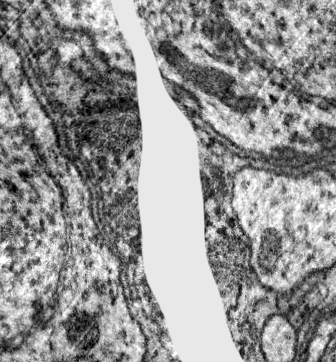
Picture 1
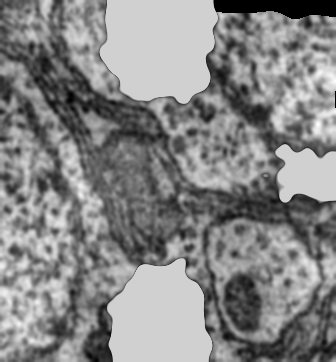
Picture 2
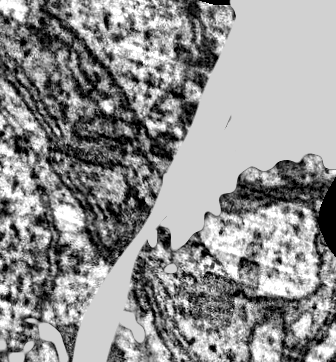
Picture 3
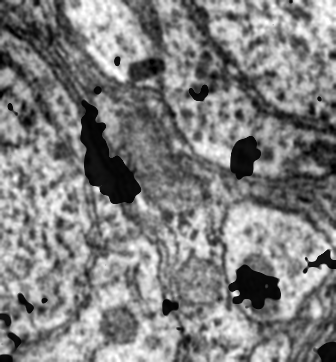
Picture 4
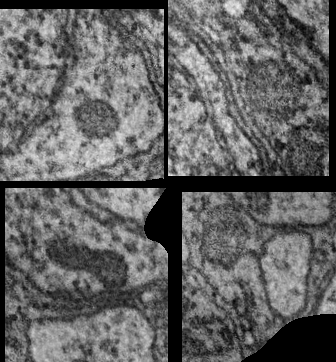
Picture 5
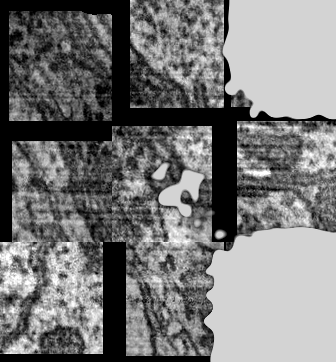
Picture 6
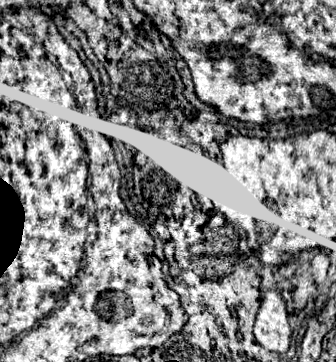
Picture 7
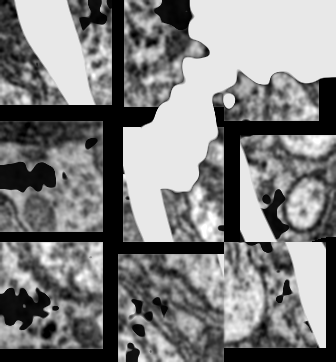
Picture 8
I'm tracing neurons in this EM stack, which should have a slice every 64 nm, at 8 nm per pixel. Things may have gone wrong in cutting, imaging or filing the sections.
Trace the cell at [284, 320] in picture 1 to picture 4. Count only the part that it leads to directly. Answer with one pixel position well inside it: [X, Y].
[268, 361]

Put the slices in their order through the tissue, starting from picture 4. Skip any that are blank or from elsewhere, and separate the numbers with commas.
4, 2, 8, 1, 7, 3, 5, 6

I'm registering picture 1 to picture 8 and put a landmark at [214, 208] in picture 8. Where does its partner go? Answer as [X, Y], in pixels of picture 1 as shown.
[226, 107]

